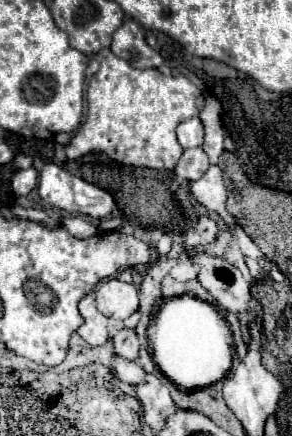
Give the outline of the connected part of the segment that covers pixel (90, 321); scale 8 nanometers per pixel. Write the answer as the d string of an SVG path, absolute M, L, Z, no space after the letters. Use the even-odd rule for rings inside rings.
M87 294L81 302L79 302L79 312L85 318L85 324L79 328L79 336L89 342L91 346L101 346L109 340L109 318L103 316L97 308L95 308L95 298L93 294Z

